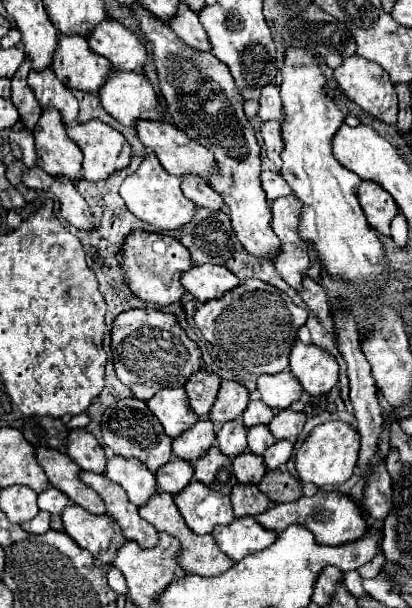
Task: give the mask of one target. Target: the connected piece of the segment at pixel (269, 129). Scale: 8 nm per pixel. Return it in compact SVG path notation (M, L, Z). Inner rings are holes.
M268 121L262 125L260 129L264 145L266 145L266 155L270 161L274 161L274 165L280 169L282 167L282 159L280 153L284 151L284 139L282 139L282 131L280 131L280 123L278 121Z

